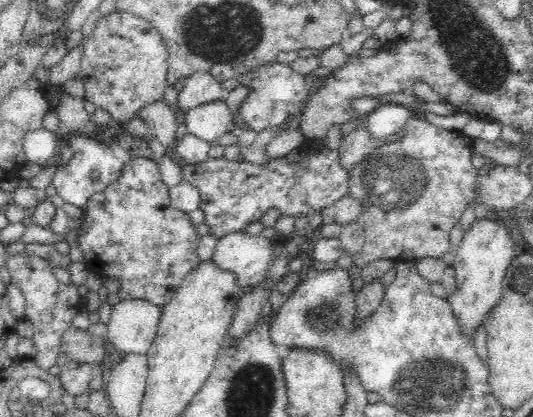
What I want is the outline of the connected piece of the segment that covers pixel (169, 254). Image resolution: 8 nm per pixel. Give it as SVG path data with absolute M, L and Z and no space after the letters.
M150 155L139 159L126 159L120 178L102 192L90 196L84 207L81 226L77 229L77 244L88 268L104 278L115 276L121 280L121 300L139 298L156 306L167 303L182 284L184 277L200 264L200 257L196 255L200 237L188 213L172 206L169 188L161 179L158 160Z

